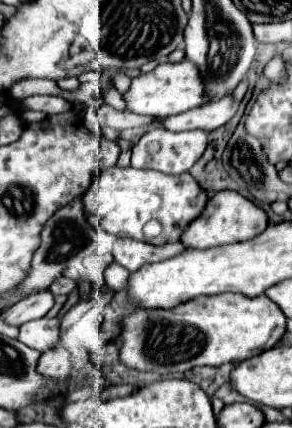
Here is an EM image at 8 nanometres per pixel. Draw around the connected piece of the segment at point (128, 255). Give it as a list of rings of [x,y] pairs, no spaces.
[[[116,239],[112,247],[114,261],[126,267],[130,273],[138,271],[142,265],[148,263],[158,263],[170,257],[176,257],[184,251],[186,247],[182,243],[168,243],[168,245],[150,245],[144,241],[134,241],[134,239]]]

